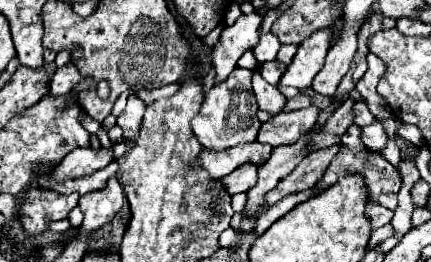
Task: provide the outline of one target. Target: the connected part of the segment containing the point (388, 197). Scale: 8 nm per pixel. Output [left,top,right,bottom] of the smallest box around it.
[321,124,401,210]

